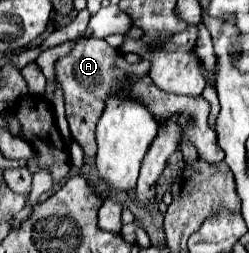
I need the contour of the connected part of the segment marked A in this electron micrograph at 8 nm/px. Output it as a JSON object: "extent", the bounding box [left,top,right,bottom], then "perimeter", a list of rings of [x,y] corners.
{"extent":[56,39,222,163],"perimeter":[[[80,39],[76,41],[76,47],[66,55],[60,57],[56,61],[56,75],[58,75],[58,83],[64,91],[64,103],[66,103],[66,119],[70,123],[70,131],[72,137],[82,145],[84,153],[88,157],[96,155],[96,137],[94,137],[94,129],[96,123],[102,115],[102,109],[106,105],[106,95],[118,85],[120,81],[120,89],[124,95],[130,95],[134,99],[140,99],[158,119],[158,123],[166,123],[166,121],[176,121],[184,127],[184,139],[192,141],[198,149],[198,155],[202,159],[206,159],[208,163],[218,163],[222,161],[222,149],[218,149],[215,131],[210,129],[208,125],[208,116],[210,113],[210,105],[204,97],[186,97],[186,95],[174,95],[174,93],[166,93],[162,89],[158,89],[154,85],[154,81],[150,79],[150,61],[140,61],[130,65],[124,57],[120,57],[116,53],[114,47],[110,47],[104,39]]]}

